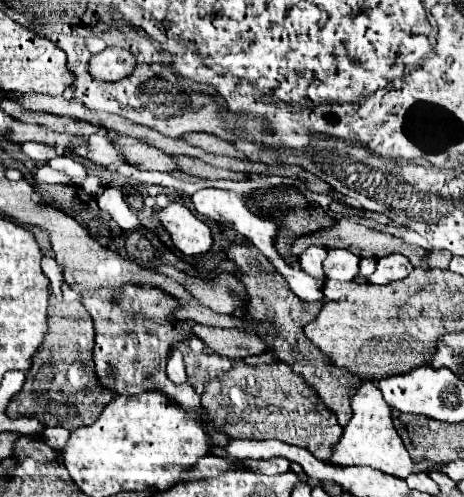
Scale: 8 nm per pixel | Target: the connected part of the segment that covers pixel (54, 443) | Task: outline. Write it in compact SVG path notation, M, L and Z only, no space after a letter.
M47 427L43 431L43 439L47 441L47 445L51 445L55 451L61 451L69 439L69 431L63 427Z

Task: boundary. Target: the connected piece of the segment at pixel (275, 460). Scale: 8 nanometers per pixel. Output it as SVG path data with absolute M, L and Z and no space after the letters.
M271 457L267 461L243 461L243 463L249 471L263 475L279 475L291 469L291 461L285 457Z

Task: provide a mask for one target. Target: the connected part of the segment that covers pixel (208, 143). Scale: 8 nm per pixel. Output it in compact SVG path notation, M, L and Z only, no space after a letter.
M187 133L183 139L187 143L191 143L191 145L195 145L195 147L201 147L207 153L217 153L217 155L229 155L229 157L237 157L237 159L247 159L245 153L237 151L233 143L229 143L229 141L221 139L221 137L209 135L209 133Z

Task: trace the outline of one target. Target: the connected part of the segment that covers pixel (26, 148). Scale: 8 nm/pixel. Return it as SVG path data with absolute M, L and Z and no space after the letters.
M25 143L21 147L23 147L23 153L27 153L37 163L47 163L47 161L51 161L55 157L55 149L47 147L43 143Z

